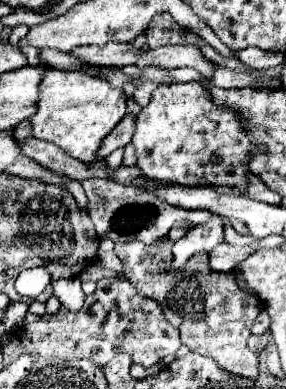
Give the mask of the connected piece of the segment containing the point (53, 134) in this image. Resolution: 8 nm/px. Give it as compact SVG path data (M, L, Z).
M48 70L40 84L38 112L32 122L34 136L62 148L66 154L82 160L84 164L98 162L98 148L114 126L128 114L126 94L120 88L110 88L102 78L92 78L74 70Z

